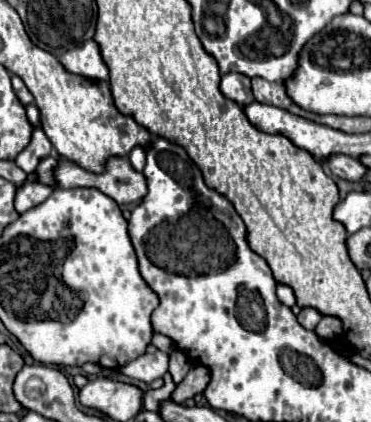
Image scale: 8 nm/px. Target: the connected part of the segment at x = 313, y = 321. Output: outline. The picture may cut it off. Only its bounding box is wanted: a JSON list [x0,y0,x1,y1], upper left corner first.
[297,308,321,330]

